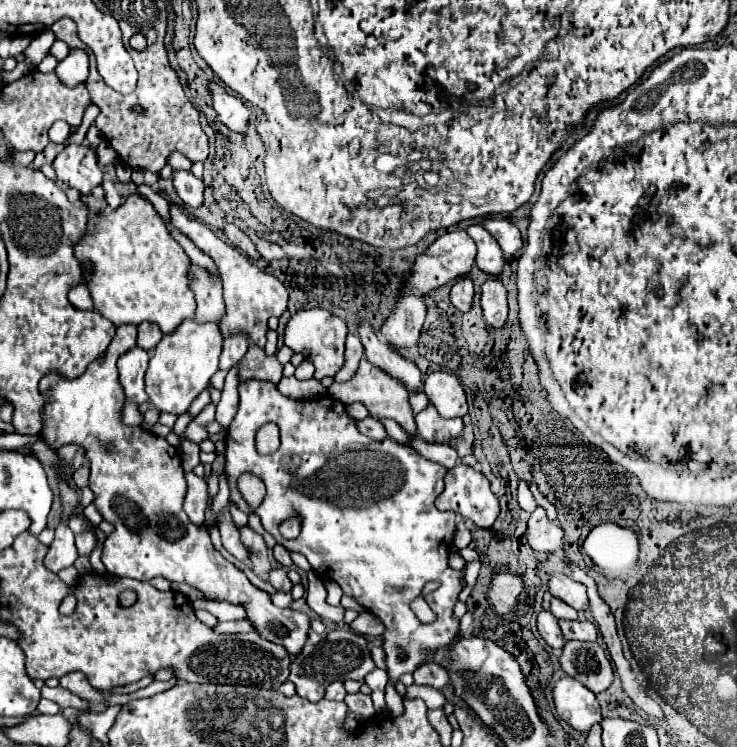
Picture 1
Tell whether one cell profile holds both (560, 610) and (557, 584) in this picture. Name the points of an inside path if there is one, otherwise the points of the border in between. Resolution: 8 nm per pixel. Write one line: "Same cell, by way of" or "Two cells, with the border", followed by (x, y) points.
Two cells, with the border (553, 598), (561, 599), (564, 603), (567, 603), (570, 607), (581, 613)

